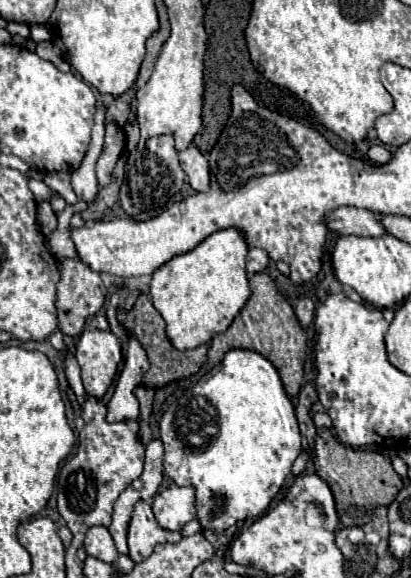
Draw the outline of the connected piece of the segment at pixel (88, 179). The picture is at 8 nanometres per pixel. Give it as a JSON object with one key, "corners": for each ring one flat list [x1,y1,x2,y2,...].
{"corners":[[97,103,95,127,93,127,93,139,89,143,89,151,87,151,81,167,75,169,73,175,71,175,71,183,73,183,77,199,79,201,87,201,87,203,91,203,95,199,97,191,99,191,99,185,97,185,97,179,95,179,95,163,97,163,97,157,101,153,103,137,105,137,103,117,105,117,105,109]]}

